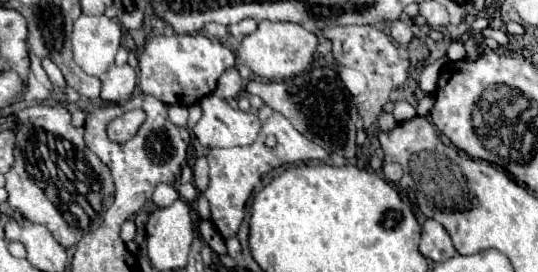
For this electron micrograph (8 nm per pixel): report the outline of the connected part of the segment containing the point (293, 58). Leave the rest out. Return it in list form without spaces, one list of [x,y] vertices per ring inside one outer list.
[[[246,18],[227,27],[233,27],[234,37],[248,35],[238,46],[238,56],[260,78],[272,80],[272,82],[282,82],[284,78],[292,78],[296,74],[302,74],[304,70],[308,70],[316,62],[318,36],[314,32],[310,32],[304,26],[298,26],[294,22],[268,22],[268,20],[264,20],[258,24],[258,30],[254,34],[249,34],[247,31],[248,20],[254,19]]]

